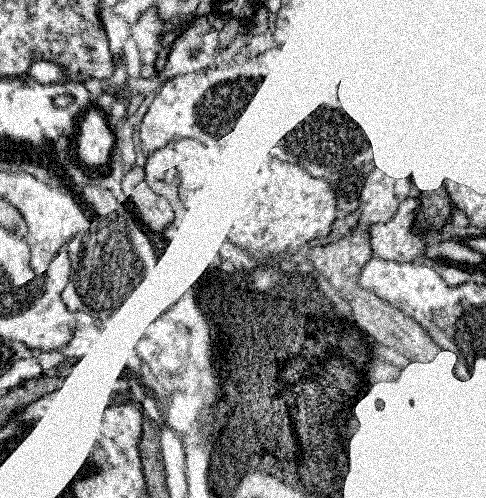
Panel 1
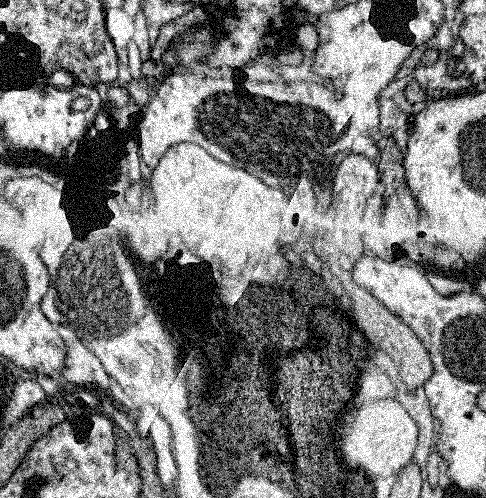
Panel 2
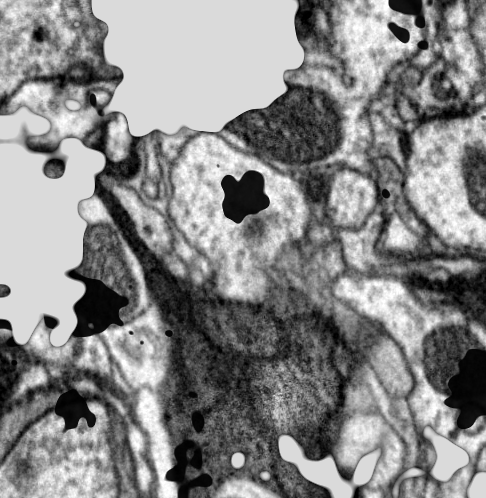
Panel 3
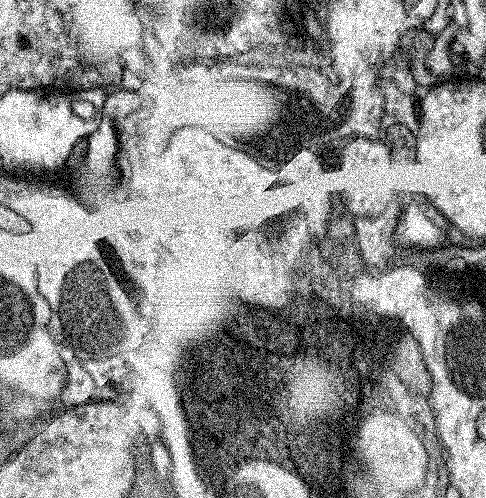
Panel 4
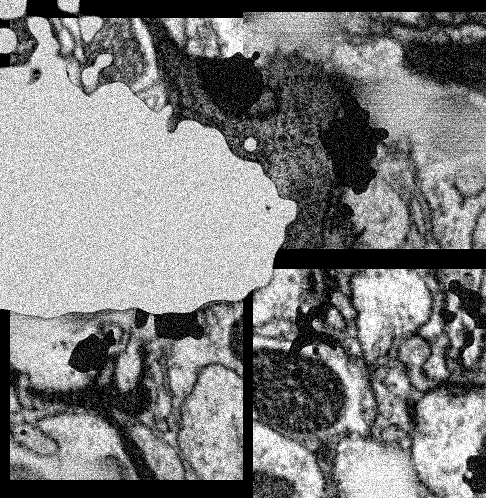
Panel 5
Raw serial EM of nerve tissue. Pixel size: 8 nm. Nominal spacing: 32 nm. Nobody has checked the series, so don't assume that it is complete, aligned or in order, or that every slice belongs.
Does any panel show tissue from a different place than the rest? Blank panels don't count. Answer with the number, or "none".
none

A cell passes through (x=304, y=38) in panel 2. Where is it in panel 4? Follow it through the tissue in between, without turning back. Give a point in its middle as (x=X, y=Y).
(x=310, y=25)

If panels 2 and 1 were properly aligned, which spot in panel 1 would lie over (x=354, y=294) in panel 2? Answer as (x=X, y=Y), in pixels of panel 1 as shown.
(x=355, y=297)

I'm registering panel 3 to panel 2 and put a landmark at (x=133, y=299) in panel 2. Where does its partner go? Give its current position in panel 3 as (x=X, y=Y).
(x=140, y=288)

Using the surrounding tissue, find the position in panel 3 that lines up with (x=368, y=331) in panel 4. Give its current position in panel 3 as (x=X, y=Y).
(x=349, y=331)

